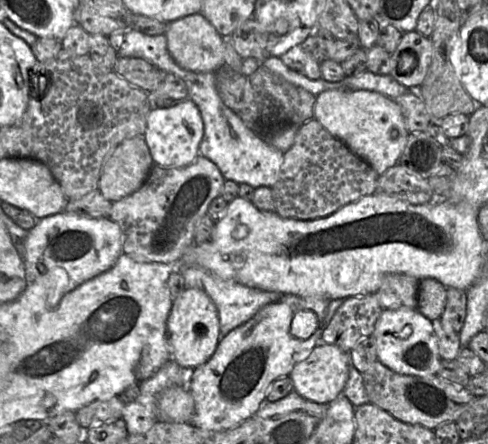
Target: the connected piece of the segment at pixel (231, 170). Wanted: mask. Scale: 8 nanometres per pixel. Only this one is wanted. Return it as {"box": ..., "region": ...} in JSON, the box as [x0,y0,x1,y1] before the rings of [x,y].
{"box":[178,70,284,189],"region":[[[180,70],[178,77],[185,82],[188,98],[198,107],[204,123],[204,135],[199,147],[200,155],[213,162],[225,180],[238,184],[246,183],[254,189],[262,186],[272,188],[278,180],[284,153],[271,146],[263,135],[251,130],[224,104],[216,88],[214,73]]]}

